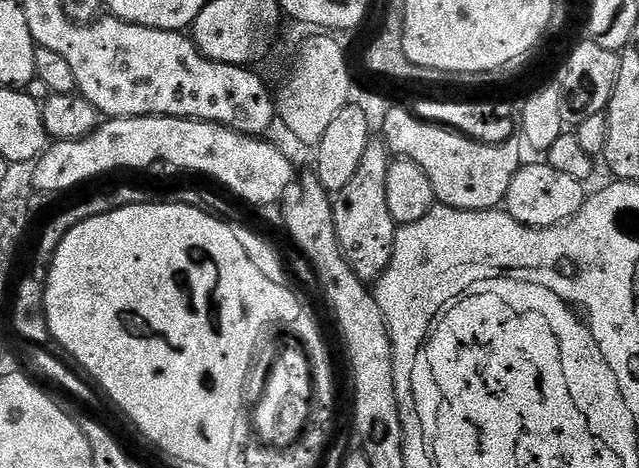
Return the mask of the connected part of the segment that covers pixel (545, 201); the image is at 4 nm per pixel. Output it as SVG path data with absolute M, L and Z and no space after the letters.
M544 160L538 162L527 161L512 176L512 185L508 187L508 196L504 209L520 224L532 230L543 230L549 226L558 226L562 222L569 222L580 212L580 208L588 197L587 187L573 176L559 172Z

